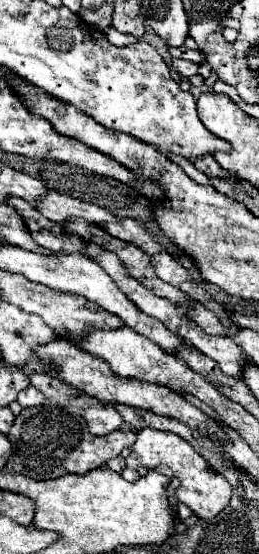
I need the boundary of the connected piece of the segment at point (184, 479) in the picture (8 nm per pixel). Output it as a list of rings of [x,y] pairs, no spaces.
[[[141,429],[137,433],[137,441],[131,447],[131,455],[127,457],[127,467],[131,469],[139,469],[139,467],[147,467],[147,469],[155,469],[159,465],[165,465],[173,471],[173,475],[179,479],[179,487],[175,489],[175,497],[185,503],[197,517],[201,519],[213,519],[215,515],[219,515],[229,499],[231,499],[231,485],[229,481],[211,469],[211,465],[179,435],[171,433],[171,431],[159,431],[159,429]]]

